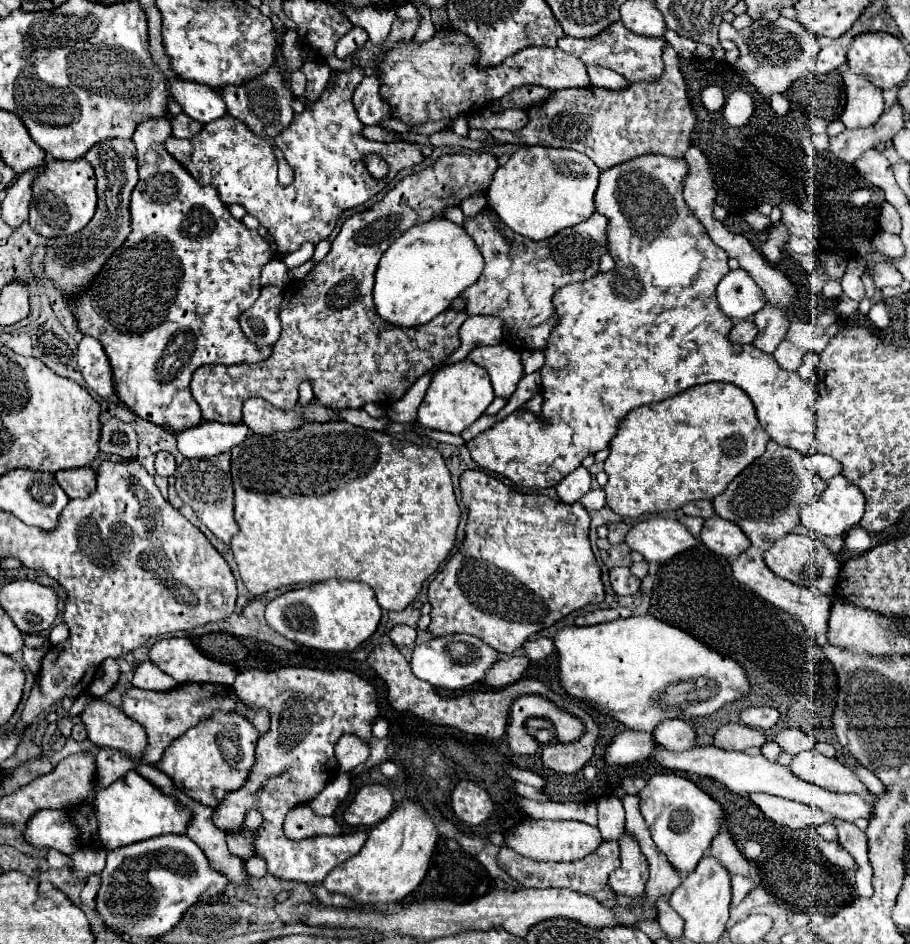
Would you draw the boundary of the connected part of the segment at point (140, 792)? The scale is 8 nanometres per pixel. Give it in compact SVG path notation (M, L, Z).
M130 771L126 777L114 781L106 789L100 789L96 793L94 809L100 823L100 837L106 849L124 847L158 835L186 835L188 823L192 819L192 811L188 811L188 807L178 803L174 795L162 793L154 783L136 771Z

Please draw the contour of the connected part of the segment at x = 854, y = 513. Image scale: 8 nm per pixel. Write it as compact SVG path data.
M836 475L828 481L828 487L818 503L802 509L802 523L826 537L844 537L852 527L856 527L864 515L866 497L850 483L844 475Z

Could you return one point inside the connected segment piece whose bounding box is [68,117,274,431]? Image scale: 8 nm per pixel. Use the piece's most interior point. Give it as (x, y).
(168, 300)

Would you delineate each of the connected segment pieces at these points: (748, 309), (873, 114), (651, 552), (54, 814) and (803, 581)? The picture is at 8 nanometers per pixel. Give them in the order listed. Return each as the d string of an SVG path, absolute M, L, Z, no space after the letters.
M730 271L718 285L718 305L730 319L748 319L756 315L764 305L764 291L754 283L754 279L744 271Z
M844 71L842 73L846 85L846 109L840 115L840 121L846 129L862 129L872 127L884 113L882 89L872 85L866 77Z
M652 517L636 523L624 541L632 551L642 553L646 561L668 561L698 543L680 521L668 517Z
M40 811L28 819L24 829L24 839L38 849L56 849L60 853L74 853L78 849L76 837L78 829L68 819L70 815L64 815L64 811Z
M786 535L784 539L778 539L768 551L766 551L766 565L770 567L772 573L776 573L778 577L786 579L786 581L792 581L796 585L808 585L808 587L816 587L824 593L830 593L834 583L836 583L836 577L838 577L838 571L840 571L840 565L836 561L836 557L824 547L822 541L818 539L810 539L808 535Z

